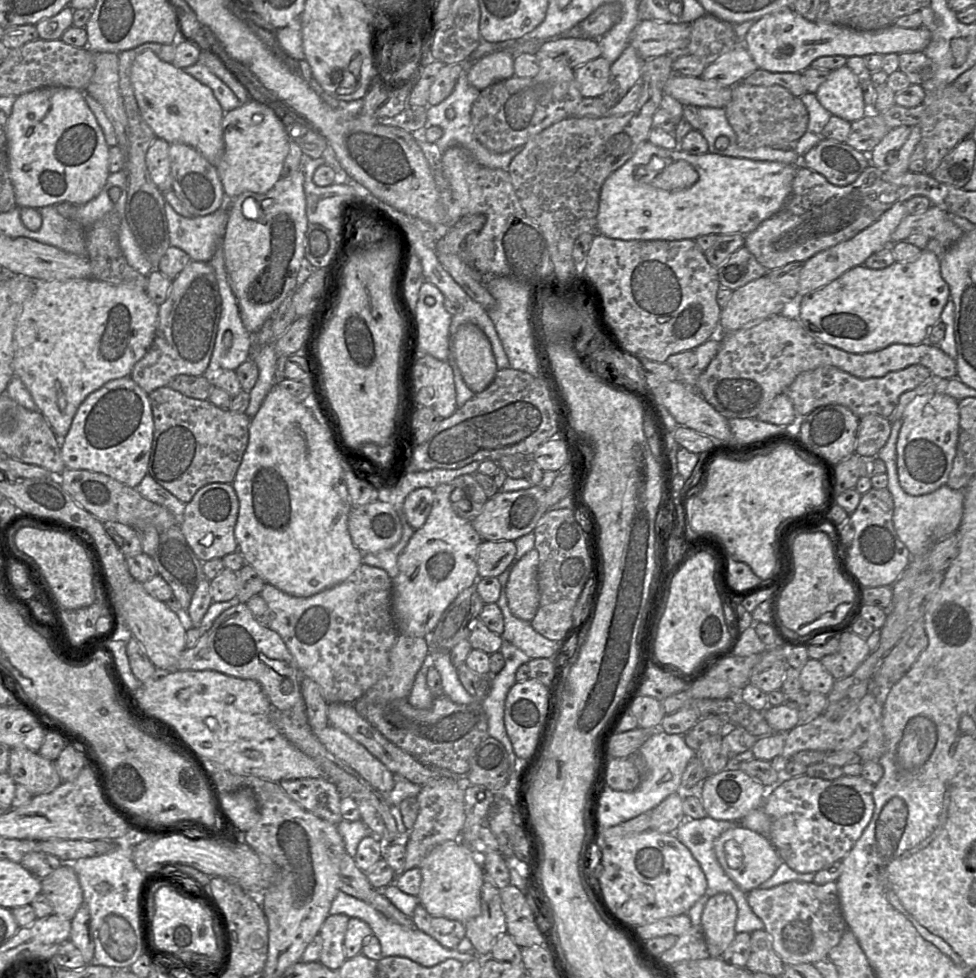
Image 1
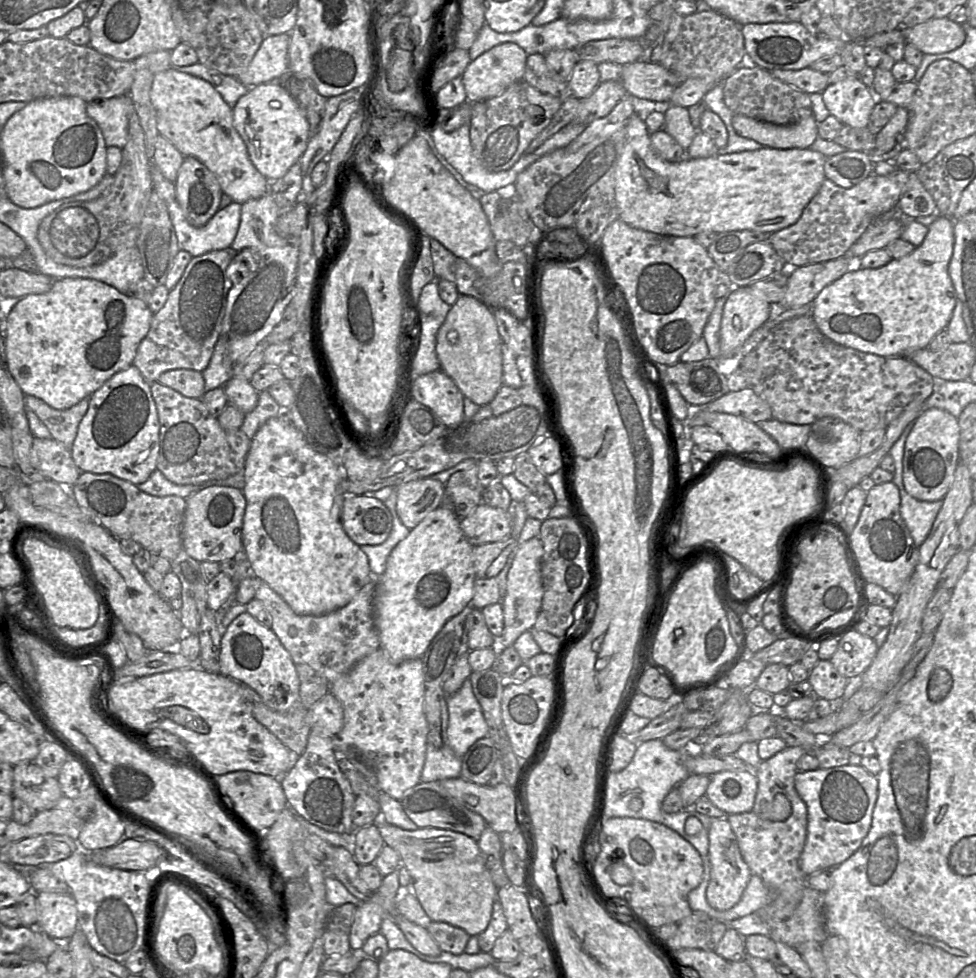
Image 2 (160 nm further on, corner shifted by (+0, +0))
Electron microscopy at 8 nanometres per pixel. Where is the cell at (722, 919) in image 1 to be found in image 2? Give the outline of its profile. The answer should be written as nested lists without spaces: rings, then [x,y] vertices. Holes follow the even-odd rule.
[[[716,818],[709,828],[708,835],[711,874],[706,890],[706,898],[713,909],[727,911],[741,900],[752,872],[742,857],[737,838],[727,819]]]

